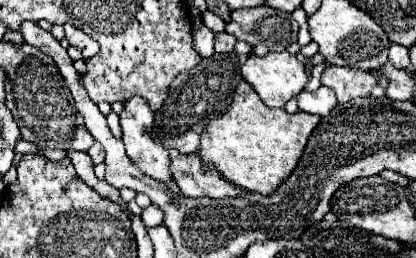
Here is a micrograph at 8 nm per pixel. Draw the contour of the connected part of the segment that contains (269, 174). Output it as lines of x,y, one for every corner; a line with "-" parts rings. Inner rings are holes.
242,79
234,89
232,103
226,113
214,117
204,127
198,157
204,163
204,171
210,165
224,179
244,191
272,195
276,187
294,171
306,147
306,141
318,121
320,115
310,115
302,111
288,115
284,109
266,107

